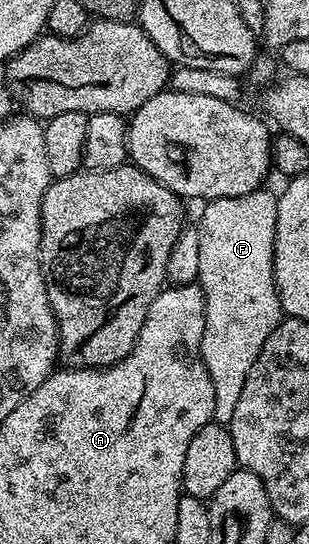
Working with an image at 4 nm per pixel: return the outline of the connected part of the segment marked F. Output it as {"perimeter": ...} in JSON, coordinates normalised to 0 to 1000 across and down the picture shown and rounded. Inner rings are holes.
{"perimeter":[[[858,344],[832,346],[825,353],[806,353],[786,360],[738,360],[676,369],[654,390],[654,406],[634,412],[641,436],[647,438],[647,496],[638,520],[654,533],[654,548],[667,555],[667,583],[660,585],[660,621],[654,623],[654,664],[686,695],[686,717],[693,719],[693,772],[709,779],[741,781],[751,768],[751,754],[764,754],[764,737],[777,733],[777,717],[790,717],[790,702],[803,695],[803,680],[816,680],[816,665],[841,651],[854,629],[867,629],[867,614],[893,607],[893,599],[919,586],[913,557],[893,533],[887,517],[887,417],[900,399],[900,360],[890,355],[861,353]]]}

